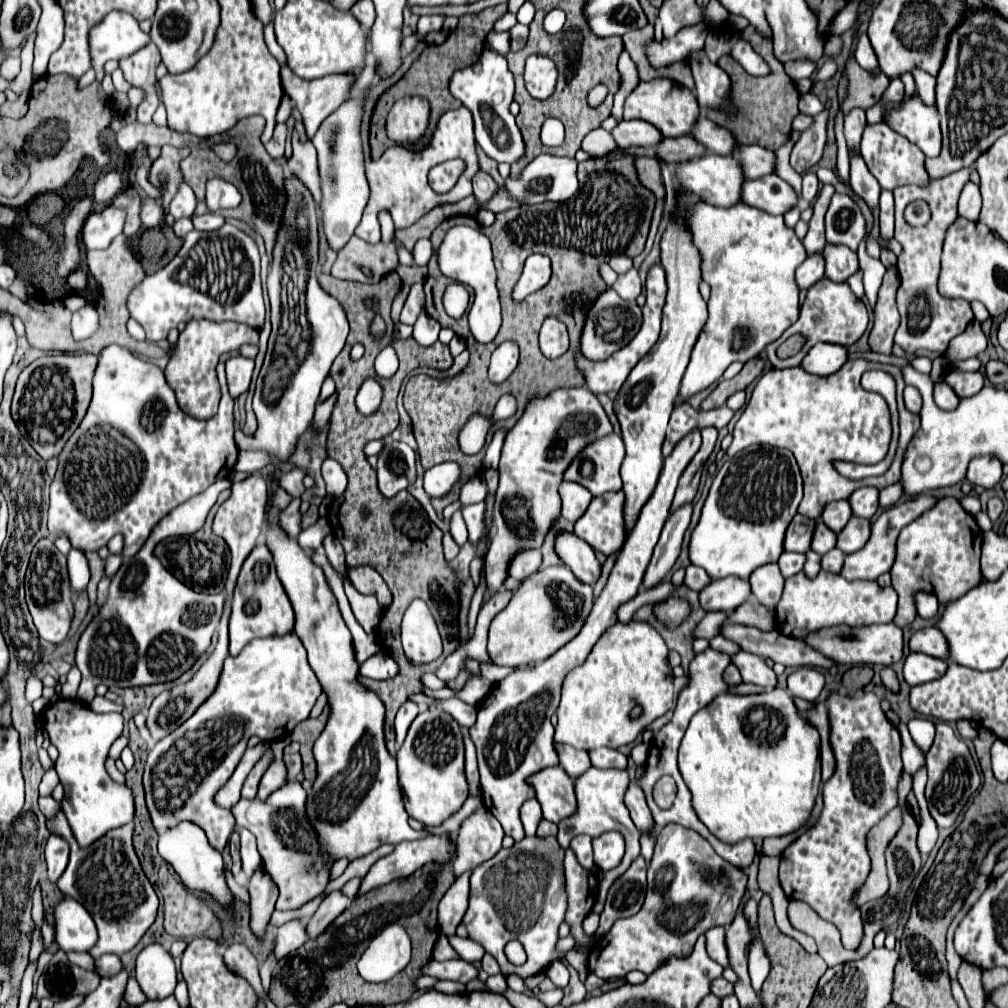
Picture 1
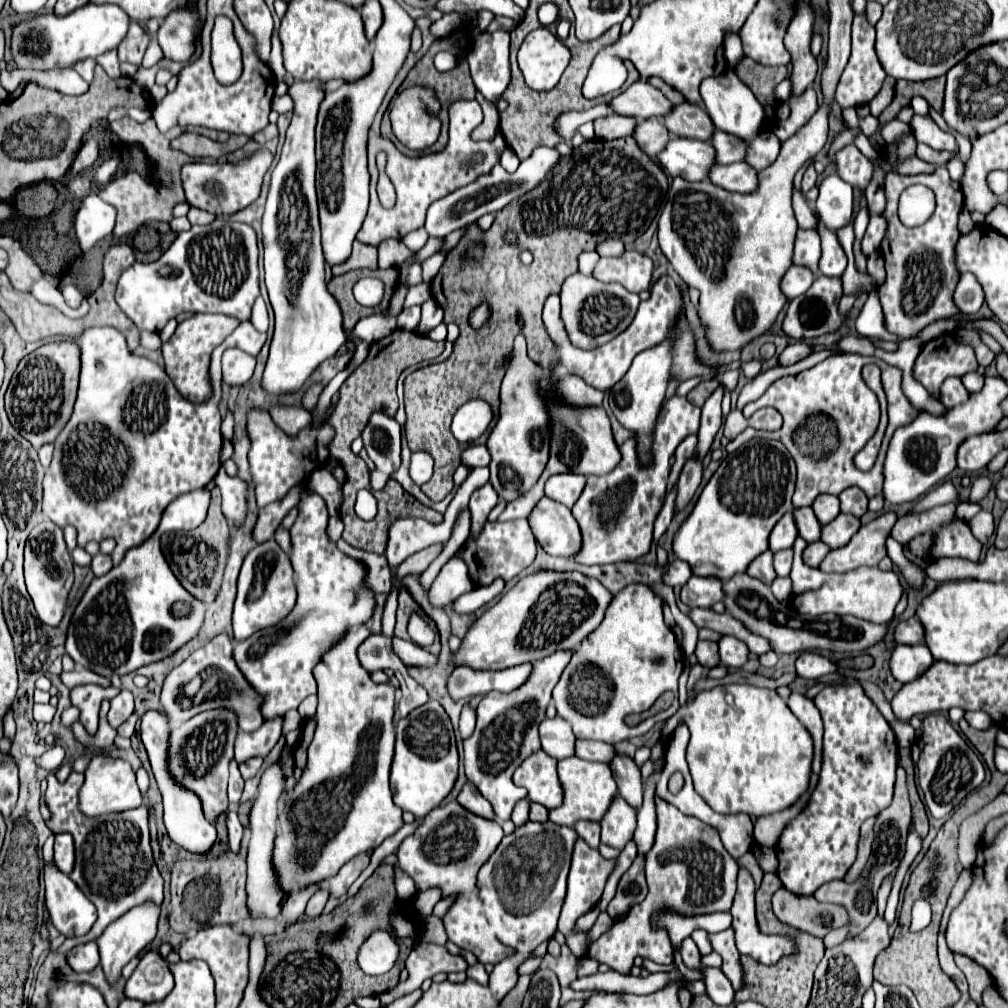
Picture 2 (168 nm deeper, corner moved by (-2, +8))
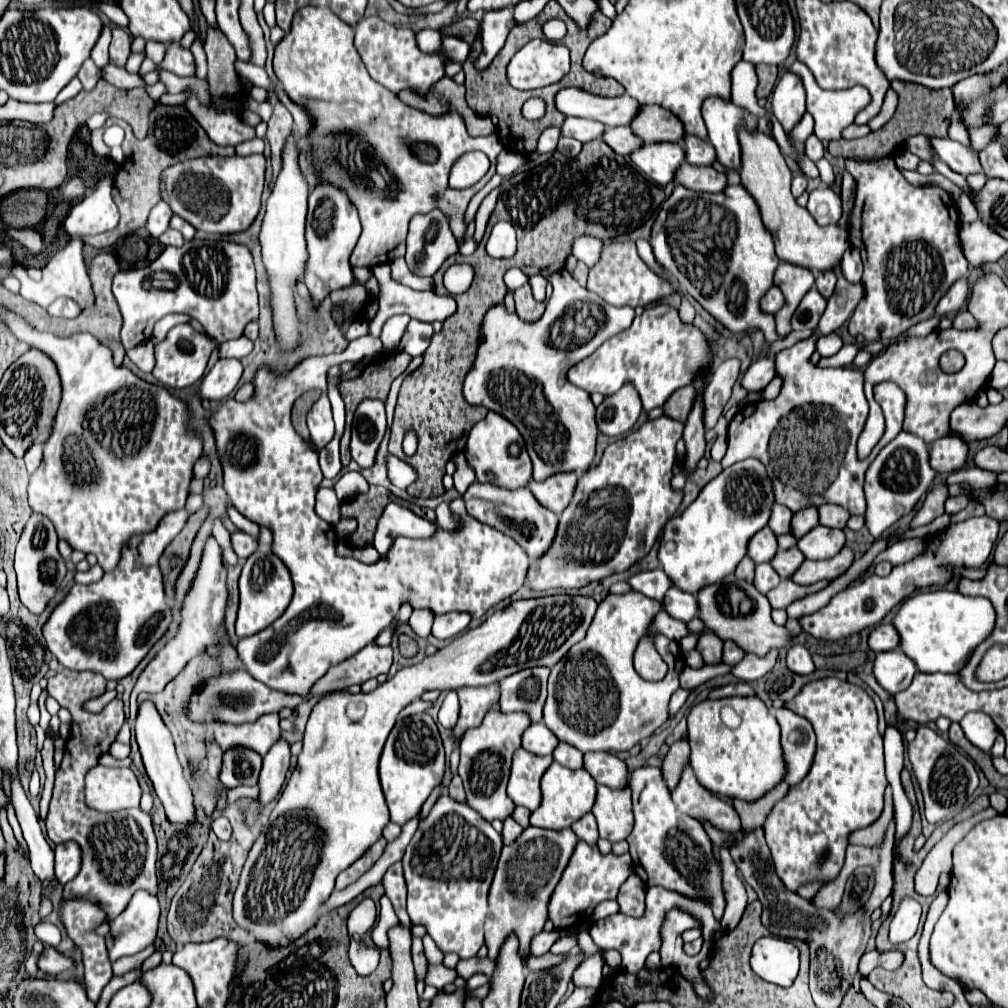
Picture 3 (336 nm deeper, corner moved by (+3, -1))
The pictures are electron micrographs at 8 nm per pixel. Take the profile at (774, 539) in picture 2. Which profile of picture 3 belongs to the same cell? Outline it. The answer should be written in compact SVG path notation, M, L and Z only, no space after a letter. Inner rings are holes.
M766 526L764 530L760 530L748 544L748 556L754 558L754 562L770 562L770 558L774 558L774 554L778 552L778 540L776 534Z

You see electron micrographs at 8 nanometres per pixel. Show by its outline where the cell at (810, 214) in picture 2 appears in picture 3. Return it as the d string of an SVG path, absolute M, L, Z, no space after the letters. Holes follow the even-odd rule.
M740 132L740 146L742 146L742 186L756 198L764 226L772 232L774 242L776 242L776 254L784 262L792 262L798 266L812 268L814 272L822 270L832 270L834 264L840 262L844 250L850 246L848 240L848 230L840 230L838 226L818 226L812 218L810 212L802 206L798 206L796 198L790 192L790 182L792 174L790 168L786 166L786 160L778 148L778 144L762 134L748 134Z

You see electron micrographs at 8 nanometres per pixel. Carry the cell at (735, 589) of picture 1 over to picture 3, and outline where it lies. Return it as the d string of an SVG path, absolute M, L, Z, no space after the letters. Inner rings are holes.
M672 586L672 590L668 590L666 598L662 600L662 606L672 618L678 618L678 620L684 620L684 622L690 622L698 614L696 596L690 594L690 592L678 590L676 586Z

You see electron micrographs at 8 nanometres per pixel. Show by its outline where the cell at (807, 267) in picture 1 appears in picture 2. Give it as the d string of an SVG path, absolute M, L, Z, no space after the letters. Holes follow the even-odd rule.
M793 265L793 267L789 267L789 271L781 279L781 291L787 299L795 299L811 287L813 279L815 277L811 273L807 273L807 269Z

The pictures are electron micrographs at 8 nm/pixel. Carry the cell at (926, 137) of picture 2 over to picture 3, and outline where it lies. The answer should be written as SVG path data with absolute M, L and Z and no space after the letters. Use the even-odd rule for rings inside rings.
M932 138L932 148L936 150L938 158L942 162L946 162L954 172L968 176L968 174L976 174L982 170L978 156L974 152L970 152L968 148L964 148L960 142L950 140L950 138Z

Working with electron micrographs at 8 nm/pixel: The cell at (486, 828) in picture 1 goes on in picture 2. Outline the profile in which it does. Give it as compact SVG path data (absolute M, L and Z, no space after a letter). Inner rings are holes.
M469 781L463 785L463 789L461 789L457 801L459 801L465 809L469 809L469 811L473 811L473 813L481 813L481 817L487 817L487 819L493 819L493 817L495 817L495 815L491 813L491 803L489 803L489 801L479 793L479 789L475 789L475 785L469 783Z

